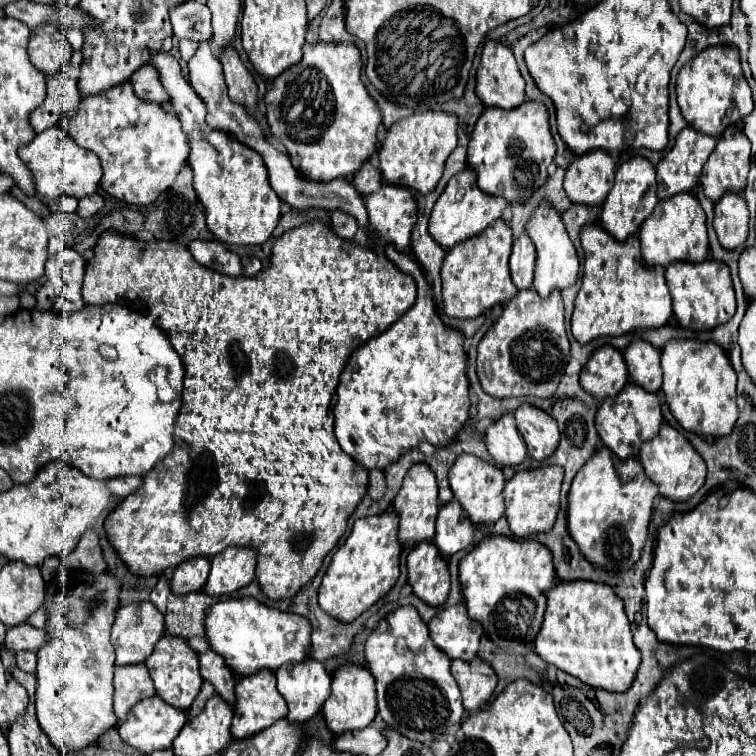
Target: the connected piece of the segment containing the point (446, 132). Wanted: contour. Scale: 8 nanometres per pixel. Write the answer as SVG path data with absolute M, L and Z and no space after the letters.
M421 112L421 114L413 114L407 118L401 118L399 122L395 122L389 130L387 130L387 138L381 144L379 150L379 162L381 162L381 172L387 184L395 184L395 186L405 186L411 188L419 194L429 194L431 188L437 186L439 178L443 176L443 166L447 156L453 152L453 148L457 146L457 116L449 114L449 112Z

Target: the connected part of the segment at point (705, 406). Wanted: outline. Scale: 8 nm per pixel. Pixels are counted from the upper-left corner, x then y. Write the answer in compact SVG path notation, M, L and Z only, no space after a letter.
M671 340L661 350L663 392L675 420L687 430L705 436L731 434L739 416L735 402L735 370L723 348L715 342Z

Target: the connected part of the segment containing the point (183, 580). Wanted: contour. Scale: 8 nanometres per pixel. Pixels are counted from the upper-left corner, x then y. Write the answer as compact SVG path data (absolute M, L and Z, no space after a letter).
M203 556L185 560L183 564L179 564L173 570L173 576L171 576L171 592L175 592L175 594L199 592L201 586L205 584L207 576L209 576L209 568L211 568L211 564Z

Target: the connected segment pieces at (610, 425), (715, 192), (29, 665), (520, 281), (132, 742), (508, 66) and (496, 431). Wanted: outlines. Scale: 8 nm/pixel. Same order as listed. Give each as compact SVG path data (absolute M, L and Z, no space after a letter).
M627 384L623 388L623 392L619 392L619 396L615 398L605 398L603 404L599 406L595 424L597 424L597 432L601 436L601 440L605 442L607 448L611 448L621 460L629 458L629 456L637 456L639 446L647 440L651 440L663 422L663 414L661 414L661 402L655 394L643 390L637 384Z
M727 128L701 172L701 186L709 200L719 202L725 192L743 192L749 174L749 154L751 144L747 144L741 128Z
M17 652L17 666L23 672L35 674L35 666L37 666L37 656L35 652Z
M523 232L519 238L513 242L511 250L511 278L519 290L531 288L533 282L533 270L535 270L535 246L531 238Z
M151 696L151 698L137 702L131 708L131 712L127 714L127 720L119 724L119 736L131 748L137 748L137 750L149 754L149 752L155 752L155 750L171 748L175 736L185 726L185 722L187 722L187 714L183 710L173 708L171 704L163 702L159 696Z
M489 40L477 70L477 96L485 106L515 108L525 102L525 82L509 46Z
M513 412L503 414L485 432L485 444L497 466L515 466L527 456L523 438L515 426Z

